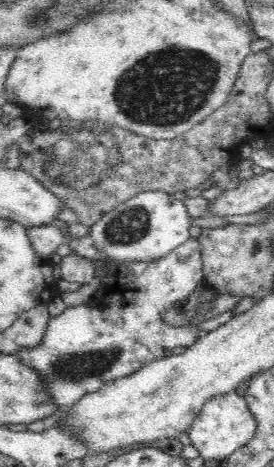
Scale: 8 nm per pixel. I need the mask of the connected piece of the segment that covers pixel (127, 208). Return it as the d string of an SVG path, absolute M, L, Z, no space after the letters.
M162 190L144 191L107 212L90 227L88 235L94 247L110 261L132 264L164 258L172 250L190 240L192 217L186 205Z

